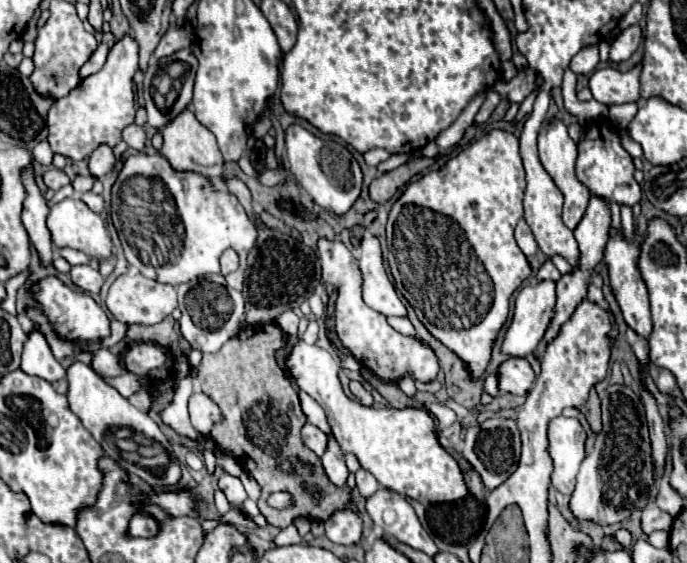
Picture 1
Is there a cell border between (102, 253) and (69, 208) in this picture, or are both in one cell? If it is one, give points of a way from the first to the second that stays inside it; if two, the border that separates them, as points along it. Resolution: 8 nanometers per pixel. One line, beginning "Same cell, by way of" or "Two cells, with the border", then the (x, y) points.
Same cell, by way of (83, 230)

